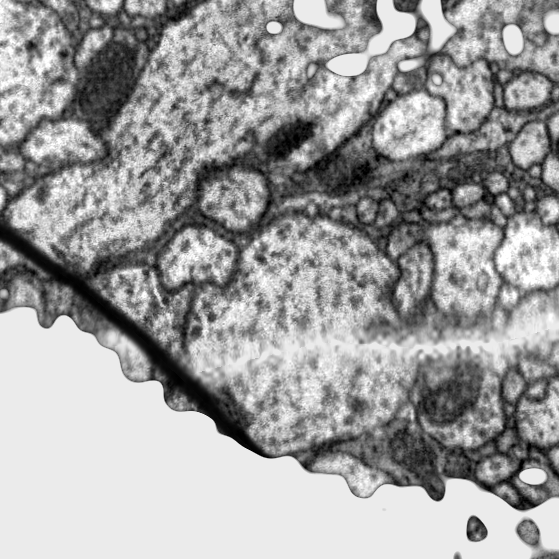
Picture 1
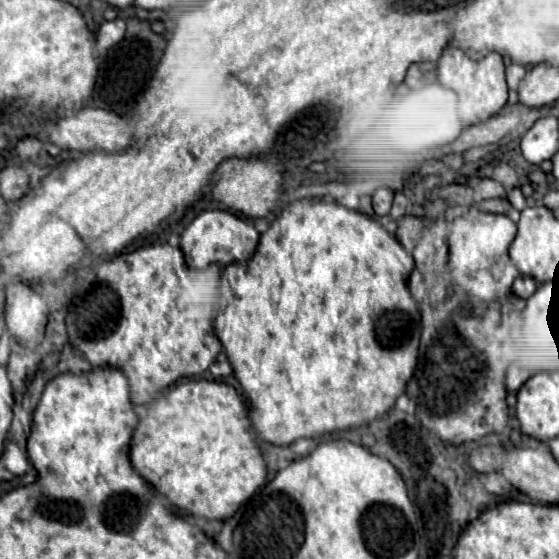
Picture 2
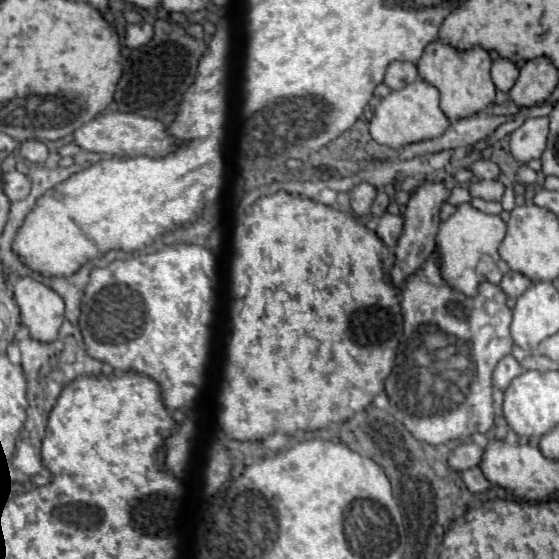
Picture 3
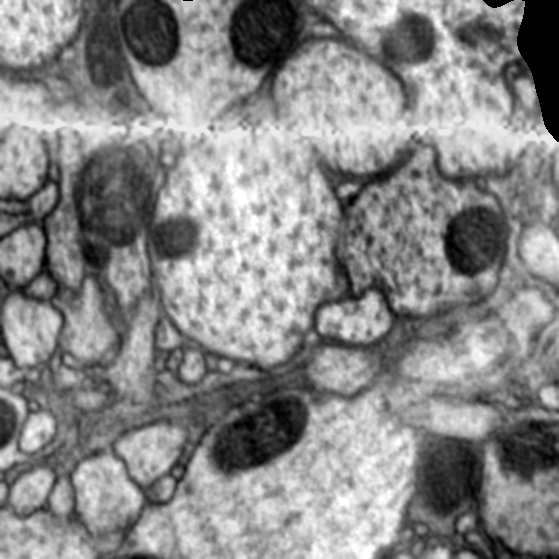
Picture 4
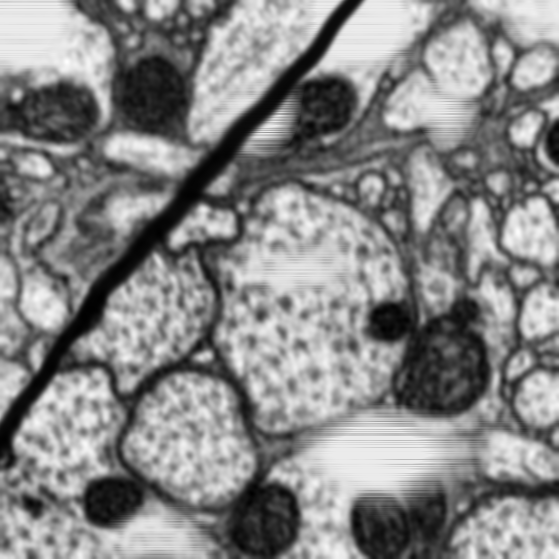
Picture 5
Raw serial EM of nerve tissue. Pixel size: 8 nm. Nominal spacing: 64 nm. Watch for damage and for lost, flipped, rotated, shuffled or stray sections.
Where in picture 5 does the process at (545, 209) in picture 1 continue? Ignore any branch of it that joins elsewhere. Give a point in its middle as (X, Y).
(558, 191)

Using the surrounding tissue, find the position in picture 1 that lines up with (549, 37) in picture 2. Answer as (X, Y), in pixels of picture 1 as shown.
(537, 41)

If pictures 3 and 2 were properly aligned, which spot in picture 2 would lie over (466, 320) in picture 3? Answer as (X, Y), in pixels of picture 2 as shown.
(481, 321)

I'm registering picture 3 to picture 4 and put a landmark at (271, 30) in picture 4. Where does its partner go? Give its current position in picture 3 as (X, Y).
(231, 524)

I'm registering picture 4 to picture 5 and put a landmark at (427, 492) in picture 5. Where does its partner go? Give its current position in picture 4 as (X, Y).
(104, 66)

